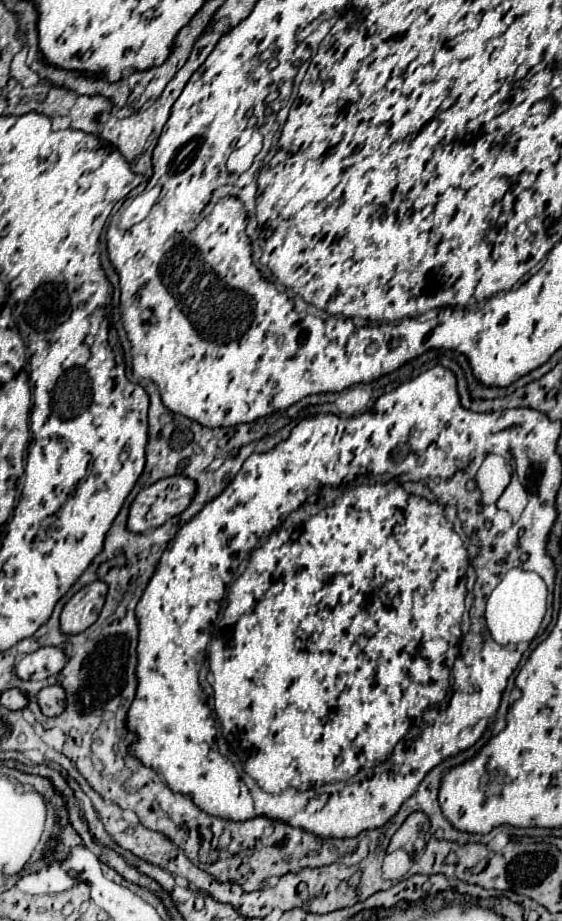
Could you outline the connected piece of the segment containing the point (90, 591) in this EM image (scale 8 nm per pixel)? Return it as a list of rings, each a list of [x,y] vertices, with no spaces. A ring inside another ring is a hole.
[[[102,580],[84,586],[66,602],[60,614],[60,628],[66,634],[84,632],[88,626],[92,626],[98,620],[106,604],[106,596],[108,596],[108,584]]]

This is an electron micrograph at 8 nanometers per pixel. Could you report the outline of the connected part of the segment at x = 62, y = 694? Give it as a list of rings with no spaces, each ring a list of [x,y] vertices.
[[[60,684],[48,686],[38,694],[38,702],[44,716],[60,716],[66,710],[66,700],[66,690]]]

